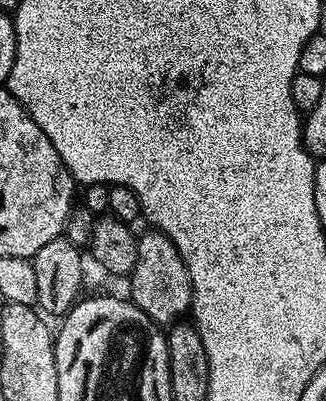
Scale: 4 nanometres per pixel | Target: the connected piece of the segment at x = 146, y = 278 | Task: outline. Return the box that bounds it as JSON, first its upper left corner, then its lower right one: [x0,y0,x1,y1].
[130,230,192,325]

